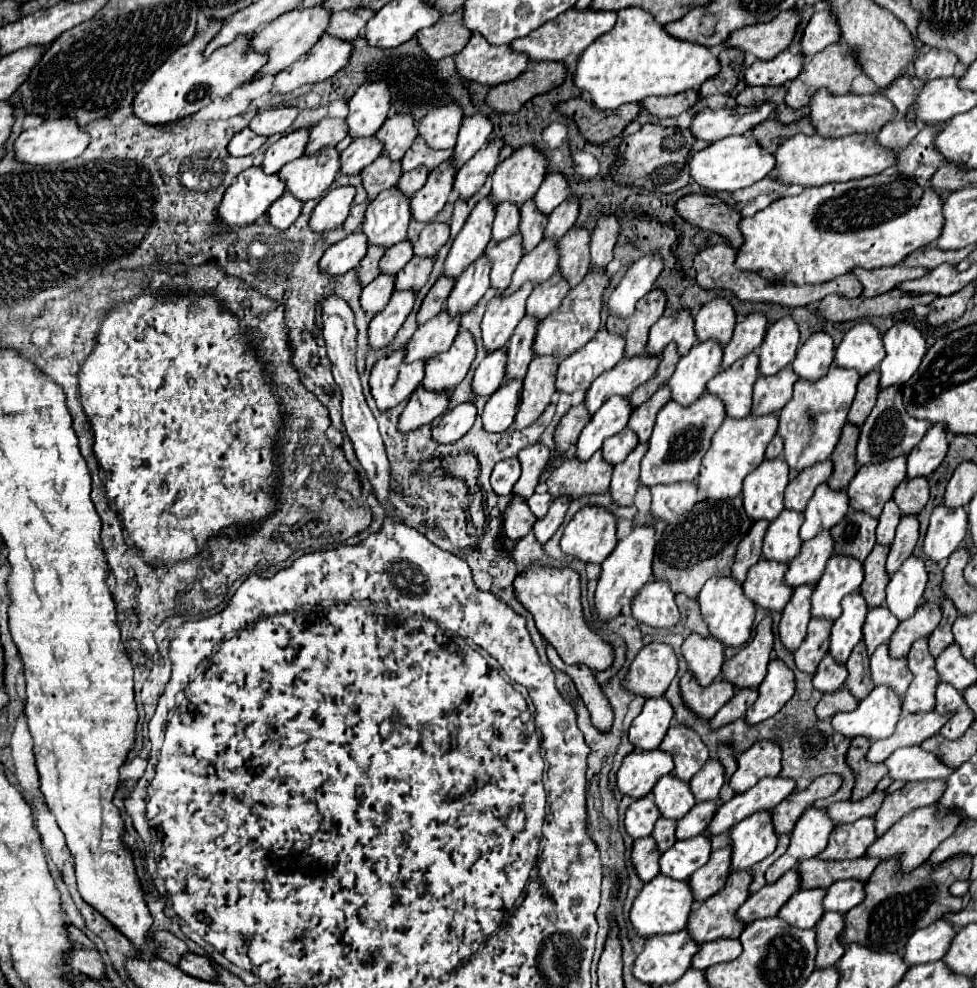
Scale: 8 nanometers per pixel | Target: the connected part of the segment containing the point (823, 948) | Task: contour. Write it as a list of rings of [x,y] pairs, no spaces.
[[[825,912],[819,924],[815,926],[817,930],[817,968],[827,968],[833,966],[845,952],[845,942],[841,942],[841,934],[845,930],[845,914],[841,912]]]

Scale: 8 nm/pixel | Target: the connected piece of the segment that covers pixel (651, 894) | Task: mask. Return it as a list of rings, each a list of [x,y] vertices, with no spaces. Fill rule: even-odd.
[[[659,874],[651,882],[647,882],[643,886],[643,890],[639,892],[639,896],[635,898],[631,914],[629,914],[631,924],[641,936],[679,932],[687,924],[691,904],[693,904],[693,892],[691,892],[689,882],[679,882],[679,880],[673,880],[673,878],[665,876],[665,874]]]

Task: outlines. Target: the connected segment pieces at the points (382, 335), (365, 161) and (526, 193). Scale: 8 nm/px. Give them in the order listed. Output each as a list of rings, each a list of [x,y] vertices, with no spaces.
[[[395,290],[389,304],[371,320],[369,340],[375,350],[393,342],[397,330],[401,328],[401,324],[405,322],[405,318],[413,310],[415,296],[417,296],[415,290],[405,290],[405,292]]]
[[[377,136],[355,138],[349,144],[349,148],[341,152],[341,174],[359,174],[381,152],[383,152],[383,144],[377,140]]]
[[[527,144],[515,150],[503,162],[499,162],[491,176],[493,176],[491,190],[493,204],[501,204],[505,200],[523,204],[525,200],[535,196],[541,182],[545,180],[547,158],[535,148],[535,144]]]

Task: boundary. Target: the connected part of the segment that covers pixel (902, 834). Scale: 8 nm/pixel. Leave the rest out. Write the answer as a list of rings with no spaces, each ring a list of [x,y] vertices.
[[[929,804],[929,806],[921,806],[915,808],[913,812],[909,812],[907,816],[903,816],[897,824],[891,826],[891,830],[883,836],[879,836],[867,850],[867,856],[877,856],[877,858],[891,858],[895,854],[901,854],[901,870],[909,872],[913,868],[917,868],[919,864],[923,864],[931,852],[947,838],[953,834],[953,830],[959,826],[961,816],[957,810],[947,812],[943,818],[937,818],[937,804]]]

